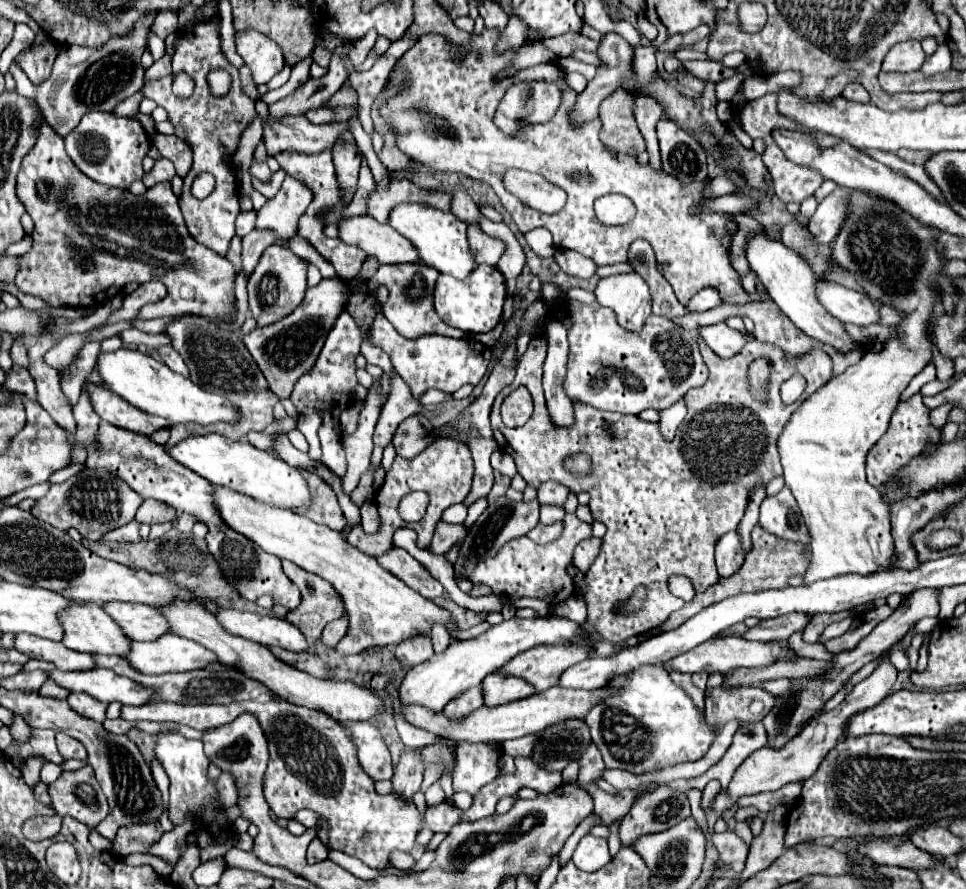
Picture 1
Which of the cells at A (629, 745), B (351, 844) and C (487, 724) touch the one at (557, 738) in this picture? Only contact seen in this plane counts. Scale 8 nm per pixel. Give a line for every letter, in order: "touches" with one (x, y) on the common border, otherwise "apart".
A: touches (589, 728)
B: touches (543, 768)
C: touches (559, 721)

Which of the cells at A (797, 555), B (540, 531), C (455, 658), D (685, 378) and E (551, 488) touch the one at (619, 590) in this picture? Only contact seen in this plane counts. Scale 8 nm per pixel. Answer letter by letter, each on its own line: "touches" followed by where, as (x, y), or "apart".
A: touches (670, 614)
B: apart
C: touches (603, 637)
D: touches (604, 409)
E: touches (557, 482)

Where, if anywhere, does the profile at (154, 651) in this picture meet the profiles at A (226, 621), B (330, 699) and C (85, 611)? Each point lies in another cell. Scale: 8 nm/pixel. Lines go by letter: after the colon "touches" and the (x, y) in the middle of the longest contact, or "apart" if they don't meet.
A: apart
B: touches (195, 642)
C: touches (129, 649)

